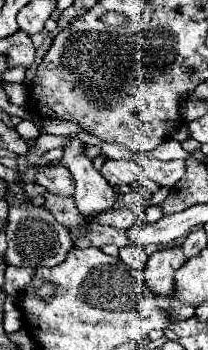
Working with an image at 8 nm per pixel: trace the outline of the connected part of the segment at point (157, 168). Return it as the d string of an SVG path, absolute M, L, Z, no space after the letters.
M139 160L143 174L157 182L163 188L173 188L181 176L185 174L185 162L183 160L171 160L171 162L161 162L161 160Z

